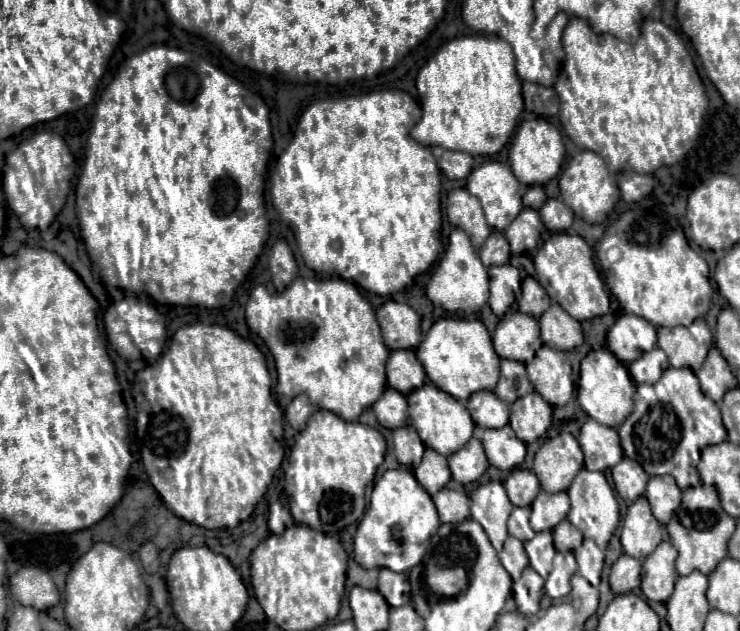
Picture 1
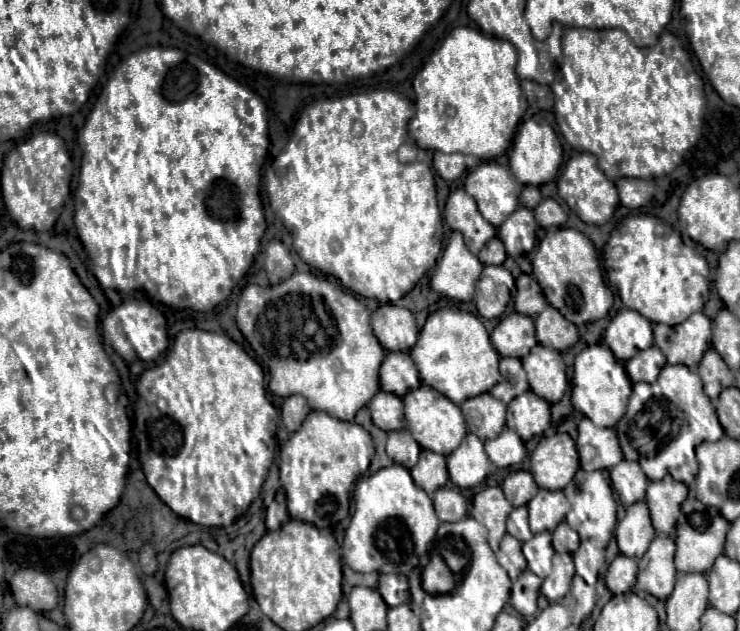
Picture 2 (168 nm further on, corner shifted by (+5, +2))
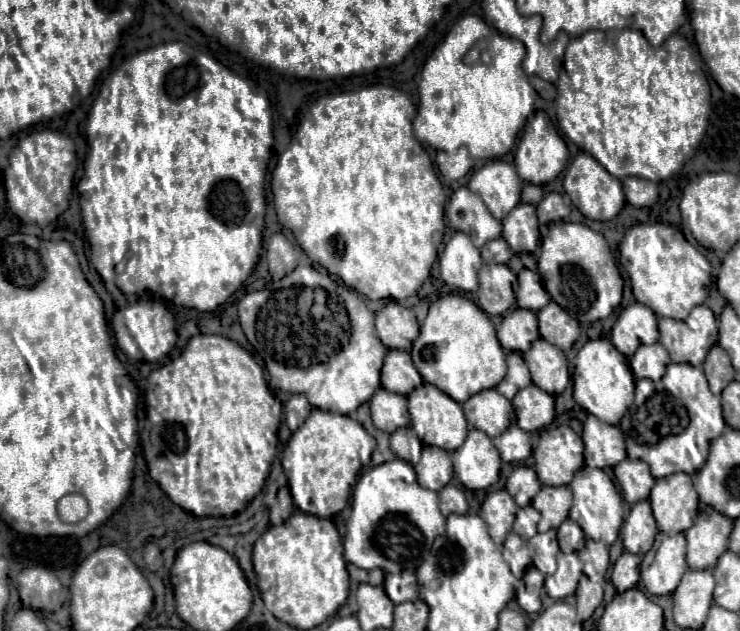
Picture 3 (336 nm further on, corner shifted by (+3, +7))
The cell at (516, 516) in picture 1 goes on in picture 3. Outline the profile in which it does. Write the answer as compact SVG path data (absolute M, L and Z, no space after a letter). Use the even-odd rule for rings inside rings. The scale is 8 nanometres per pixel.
M533 506L519 508L517 520L513 522L513 532L517 532L523 540L529 540L537 534L537 522L539 522L539 512Z

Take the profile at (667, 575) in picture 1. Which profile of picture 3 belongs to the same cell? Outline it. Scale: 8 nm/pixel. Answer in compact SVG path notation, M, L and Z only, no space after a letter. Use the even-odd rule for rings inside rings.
M657 534L653 550L643 556L641 582L651 594L673 594L685 574L685 536Z

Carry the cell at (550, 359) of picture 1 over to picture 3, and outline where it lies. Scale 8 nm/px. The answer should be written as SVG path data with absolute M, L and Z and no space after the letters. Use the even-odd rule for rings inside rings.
M543 338L535 340L531 348L523 353L523 360L531 370L533 384L539 386L541 390L557 396L569 384L567 358L557 346L549 344L547 340Z

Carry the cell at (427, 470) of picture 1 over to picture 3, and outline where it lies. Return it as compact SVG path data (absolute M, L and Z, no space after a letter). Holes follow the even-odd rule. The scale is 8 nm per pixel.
M423 446L421 460L415 464L417 480L423 488L439 492L453 476L453 466L451 466L451 456L433 446Z

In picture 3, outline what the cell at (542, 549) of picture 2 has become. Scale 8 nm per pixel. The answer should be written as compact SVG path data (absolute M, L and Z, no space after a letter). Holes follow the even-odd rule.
M549 530L549 532L543 532L543 534L539 532L527 544L529 544L531 556L533 556L535 568L539 568L543 574L553 574L555 568L557 568L555 556L559 552L559 544L557 544L555 530Z

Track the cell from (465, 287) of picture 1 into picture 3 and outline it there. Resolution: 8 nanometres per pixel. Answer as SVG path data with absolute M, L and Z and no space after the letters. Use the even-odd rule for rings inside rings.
M457 232L447 244L439 258L439 272L445 284L463 290L475 292L477 290L477 272L483 260L479 250L473 246L469 236Z

